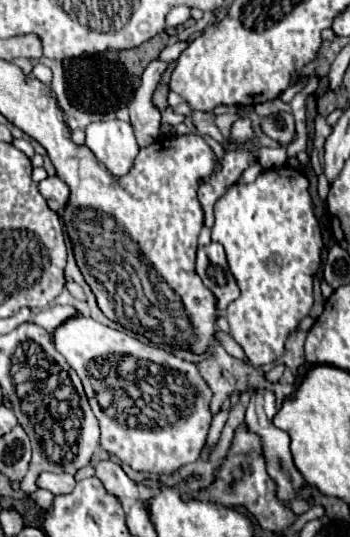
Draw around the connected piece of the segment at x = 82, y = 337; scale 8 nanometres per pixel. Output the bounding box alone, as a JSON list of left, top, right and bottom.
[53,314,211,474]

